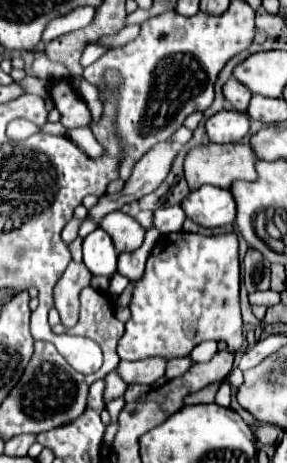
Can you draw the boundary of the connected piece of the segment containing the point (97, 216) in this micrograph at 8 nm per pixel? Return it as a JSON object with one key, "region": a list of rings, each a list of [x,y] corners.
{"region":[[[171,142],[155,144],[133,168],[129,180],[125,182],[125,188],[117,194],[105,194],[99,198],[97,206],[89,210],[91,218],[99,224],[101,218],[113,210],[119,210],[125,204],[131,204],[133,200],[139,200],[141,196],[153,192],[169,174],[171,162],[175,158],[177,150],[171,146]]]}

